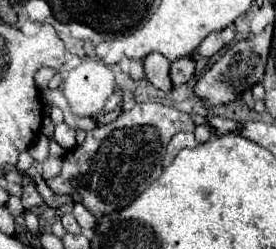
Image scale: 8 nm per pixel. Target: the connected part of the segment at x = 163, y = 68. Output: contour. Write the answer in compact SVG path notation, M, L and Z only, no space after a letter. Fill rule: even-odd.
M149 53L149 55L143 59L143 65L145 65L147 81L153 83L157 89L169 91L169 89L173 87L171 77L169 77L171 61L169 61L167 57L163 57L161 53Z

